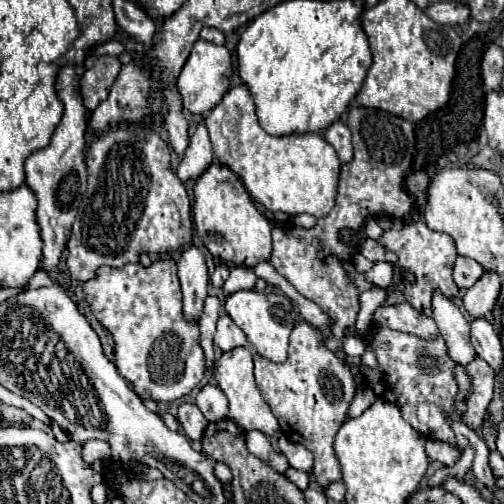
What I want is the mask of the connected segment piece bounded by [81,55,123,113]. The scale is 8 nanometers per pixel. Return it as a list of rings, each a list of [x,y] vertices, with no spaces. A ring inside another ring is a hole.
[[[99,57],[81,77],[81,91],[83,91],[83,105],[87,113],[91,113],[107,95],[111,85],[115,83],[119,71],[121,71],[119,57]]]

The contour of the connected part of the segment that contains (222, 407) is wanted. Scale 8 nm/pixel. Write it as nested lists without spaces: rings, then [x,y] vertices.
[[[205,385],[197,393],[197,407],[205,415],[207,421],[221,421],[227,419],[229,407],[227,407],[227,397],[217,385]]]

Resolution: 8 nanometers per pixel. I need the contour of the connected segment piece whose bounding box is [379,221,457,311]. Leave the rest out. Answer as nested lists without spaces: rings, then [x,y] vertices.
[[[419,221],[419,223],[405,225],[401,229],[385,229],[379,243],[385,245],[387,249],[391,249],[393,253],[397,253],[397,257],[399,257],[397,267],[411,269],[411,273],[415,273],[417,281],[411,285],[405,285],[405,301],[411,303],[415,309],[429,311],[431,309],[431,295],[435,289],[439,289],[443,295],[447,295],[451,299],[457,297],[457,285],[451,275],[453,263],[457,259],[457,249],[455,249],[455,241],[451,235],[441,233],[441,231],[433,231],[423,221]]]

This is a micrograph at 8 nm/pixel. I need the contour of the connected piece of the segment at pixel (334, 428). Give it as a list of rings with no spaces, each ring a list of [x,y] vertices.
[[[301,321],[291,331],[289,353],[283,363],[273,363],[261,355],[253,355],[255,361],[255,379],[257,387],[277,417],[283,435],[305,445],[315,455],[313,475],[321,487],[331,481],[341,479],[339,461],[333,449],[333,439],[347,417],[347,409],[355,397],[355,381],[349,373],[349,367],[325,347],[323,335],[319,329]]]

